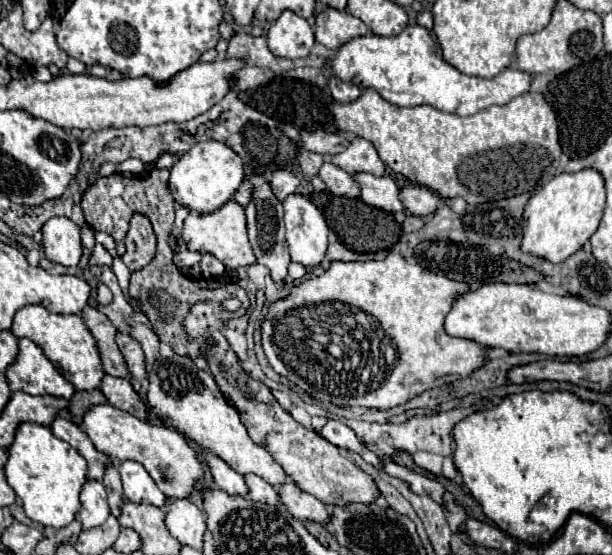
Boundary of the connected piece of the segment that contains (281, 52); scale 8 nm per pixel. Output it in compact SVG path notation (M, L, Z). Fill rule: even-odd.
M284 11L268 31L268 49L278 57L306 57L314 45L314 31L308 21L292 11Z

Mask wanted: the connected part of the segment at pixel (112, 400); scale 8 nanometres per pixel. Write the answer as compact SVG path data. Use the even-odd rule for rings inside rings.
M104 375L102 383L100 383L100 391L104 393L104 397L108 399L108 403L120 411L126 411L138 419L146 419L148 415L148 407L144 403L144 399L132 389L128 379L120 379L120 377L112 377L112 375Z

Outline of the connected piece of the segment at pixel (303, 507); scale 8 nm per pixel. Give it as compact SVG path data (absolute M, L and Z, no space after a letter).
M292 481L278 485L278 495L280 495L280 501L286 505L288 513L294 515L296 519L300 519L300 521L312 519L316 523L328 525L328 507L314 495L302 491Z

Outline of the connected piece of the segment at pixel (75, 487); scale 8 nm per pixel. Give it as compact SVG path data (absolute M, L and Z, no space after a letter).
M20 423L12 445L6 447L8 461L4 473L16 497L22 499L24 513L44 525L60 529L68 525L80 511L80 489L86 481L86 461L66 441L52 435L50 427L36 423Z

